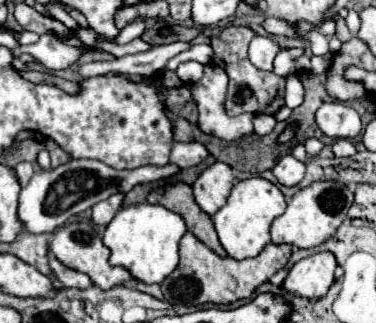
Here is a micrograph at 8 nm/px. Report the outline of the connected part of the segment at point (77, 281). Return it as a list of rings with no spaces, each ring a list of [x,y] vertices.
[[[50,257],[50,269],[54,271],[56,279],[64,285],[64,287],[76,287],[76,289],[86,289],[92,285],[90,277],[84,275],[84,273],[78,273],[74,269],[68,269],[64,267],[60,261],[56,261],[54,257]]]

